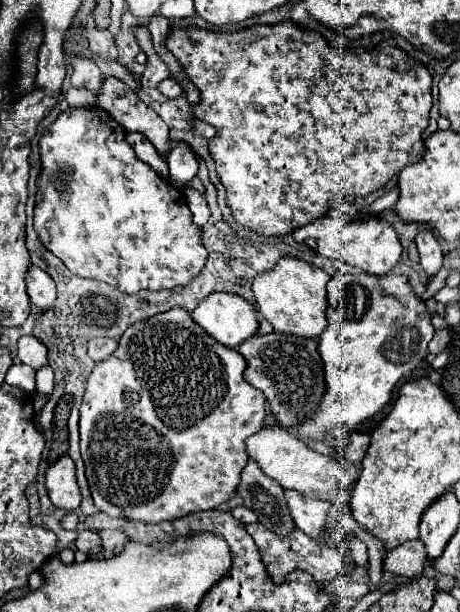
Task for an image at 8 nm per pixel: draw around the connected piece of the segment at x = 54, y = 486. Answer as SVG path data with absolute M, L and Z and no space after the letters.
M63 455L63 459L57 459L51 467L47 467L45 487L55 507L65 511L79 507L81 491L75 481L75 463L69 455Z

